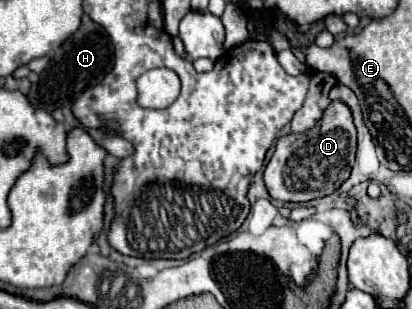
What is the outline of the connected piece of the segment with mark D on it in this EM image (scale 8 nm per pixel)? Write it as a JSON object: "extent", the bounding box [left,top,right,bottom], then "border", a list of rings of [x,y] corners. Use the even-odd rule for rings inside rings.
{"extent":[264,101,356,201],"border":[[[332,101],[330,107],[324,111],[322,119],[310,131],[290,133],[278,139],[276,151],[264,171],[266,189],[270,197],[280,199],[280,201],[310,201],[316,197],[330,195],[348,179],[352,163],[354,163],[354,155],[356,155],[356,127],[352,121],[352,111],[342,101]]]}

